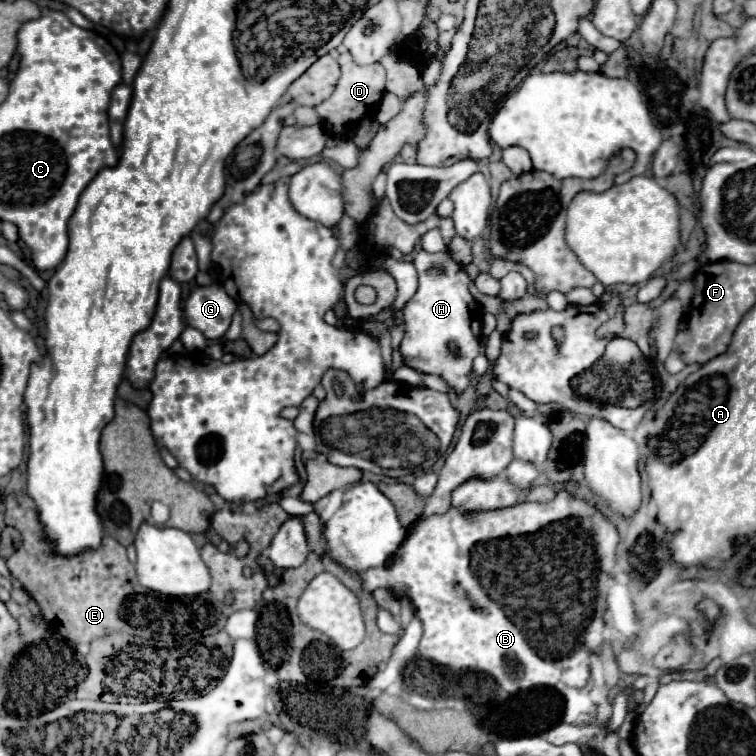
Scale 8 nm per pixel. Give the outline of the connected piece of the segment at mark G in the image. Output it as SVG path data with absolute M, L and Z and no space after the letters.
M221 284L195 286L185 302L185 320L189 326L201 330L207 340L219 340L237 310L237 302L225 292Z

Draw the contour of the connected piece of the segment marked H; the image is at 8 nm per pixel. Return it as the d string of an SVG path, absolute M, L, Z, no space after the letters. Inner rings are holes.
M421 250L415 260L419 270L419 288L415 296L403 306L405 314L405 336L401 342L401 354L409 368L423 370L427 374L439 374L455 390L465 390L471 382L471 362L481 348L481 308L469 292L471 278L465 268L457 264L449 252L429 254ZM433 266L439 266L443 274L437 274ZM449 342L461 348L463 356L453 358Z

